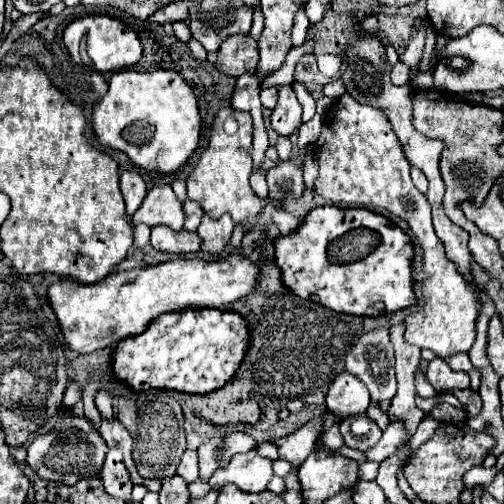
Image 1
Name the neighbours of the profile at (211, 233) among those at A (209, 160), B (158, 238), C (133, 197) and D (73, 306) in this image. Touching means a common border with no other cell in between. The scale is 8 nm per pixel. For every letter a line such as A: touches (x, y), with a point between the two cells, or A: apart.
A: touches (221, 216)
B: touches (200, 240)
C: apart
D: touches (232, 232)

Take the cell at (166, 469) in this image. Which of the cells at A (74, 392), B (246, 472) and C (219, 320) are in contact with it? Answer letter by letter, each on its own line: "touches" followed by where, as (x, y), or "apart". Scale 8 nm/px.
A: apart
B: apart
C: touches (155, 389)

